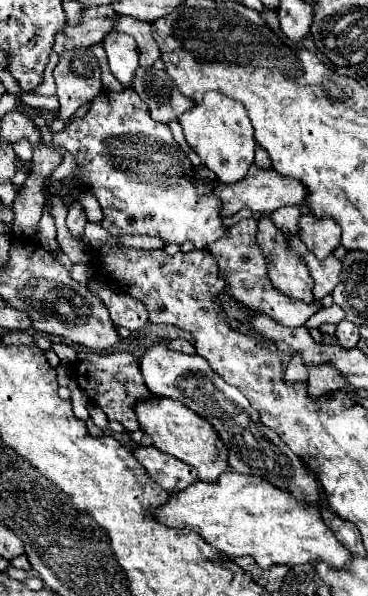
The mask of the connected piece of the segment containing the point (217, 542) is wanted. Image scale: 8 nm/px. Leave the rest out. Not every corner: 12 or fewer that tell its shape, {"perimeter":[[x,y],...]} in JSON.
{"perimeter":[[229,471],[155,515],[261,569],[349,549],[317,503]]}

